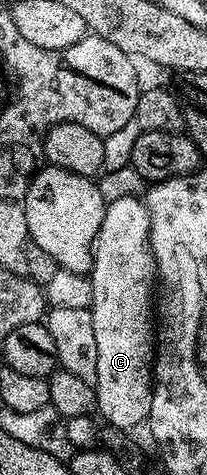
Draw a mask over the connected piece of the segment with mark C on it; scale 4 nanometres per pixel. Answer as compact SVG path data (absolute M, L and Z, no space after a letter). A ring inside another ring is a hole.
M115 198L107 202L107 211L103 214L101 228L95 237L95 247L91 249L93 260L91 261L90 279L93 284L93 300L90 304L93 316L93 332L97 335L97 380L95 381L95 405L98 413L103 413L103 422L109 426L116 426L120 432L131 432L134 426L139 426L151 417L151 401L153 400L153 326L151 330L151 289L156 289L157 275L155 272L155 253L151 250L151 229L149 228L149 212L147 203L139 198Z

